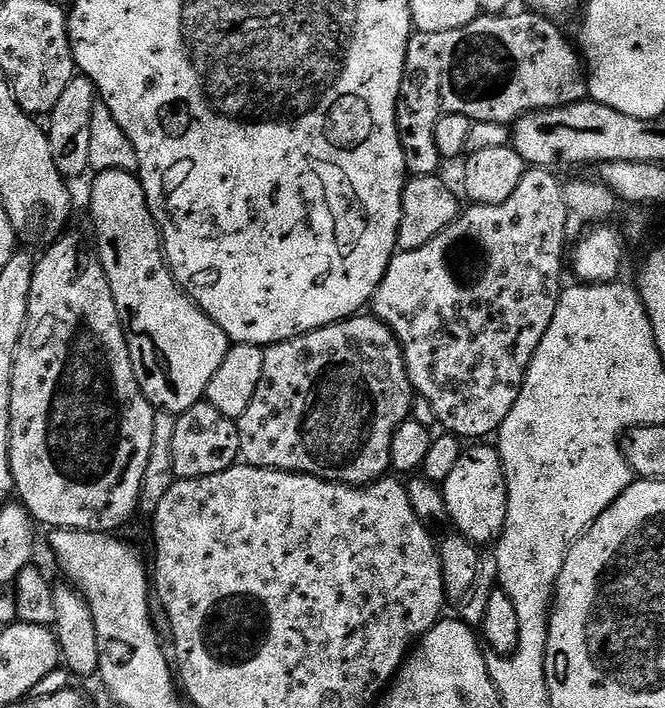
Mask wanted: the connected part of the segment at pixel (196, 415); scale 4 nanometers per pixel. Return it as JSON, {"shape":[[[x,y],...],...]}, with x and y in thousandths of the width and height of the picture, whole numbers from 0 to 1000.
{"shape":[[[311,568],[286,573],[286,579],[265,588],[260,621],[260,669],[272,678],[310,675],[316,669],[334,669],[361,650],[361,626],[355,595],[340,590]]]}

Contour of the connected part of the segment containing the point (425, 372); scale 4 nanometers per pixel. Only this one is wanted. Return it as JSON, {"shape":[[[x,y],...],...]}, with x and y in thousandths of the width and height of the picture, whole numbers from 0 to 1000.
{"shape":[[[795,236],[789,242],[785,257],[779,257],[779,268],[773,268],[773,274],[767,274],[767,280],[761,280],[761,285],[710,288],[699,292],[686,311],[677,314],[677,319],[671,319],[671,325],[660,328],[647,342],[641,342],[641,347],[615,356],[597,355],[574,393],[574,398],[559,417],[558,439],[565,451],[573,452],[595,473],[602,490],[608,493],[608,511],[620,541],[621,555],[647,568],[660,603],[669,612],[693,619],[705,616],[705,623],[710,624],[734,619],[728,616],[737,614],[738,610],[740,614],[750,612],[761,585],[767,585],[773,568],[779,568],[782,547],[791,534],[791,523],[809,494],[809,483],[815,483],[821,466],[827,466],[827,455],[833,455],[833,438],[839,432],[845,411],[842,388],[847,387],[848,379],[851,384],[851,362],[848,367],[847,356],[853,338],[850,331],[853,297],[847,280],[848,260],[835,249],[836,246],[835,242],[823,237]]]}

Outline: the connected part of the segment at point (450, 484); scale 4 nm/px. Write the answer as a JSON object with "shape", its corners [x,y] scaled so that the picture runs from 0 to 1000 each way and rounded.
{"shape":[[[716,624],[699,631],[692,640],[692,650],[677,664],[665,685],[668,691],[668,720],[672,733],[690,756],[699,757],[704,764],[717,771],[734,771],[752,760],[762,723],[762,686],[758,674],[758,660],[752,651],[752,640],[744,631],[732,633],[732,626]]]}

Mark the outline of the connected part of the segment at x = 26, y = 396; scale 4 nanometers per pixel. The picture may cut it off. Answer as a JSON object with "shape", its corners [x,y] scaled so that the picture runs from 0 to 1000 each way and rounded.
{"shape":[[[92,332],[72,350],[72,357],[66,363],[54,367],[54,380],[51,381],[51,393],[45,404],[45,427],[42,428],[42,462],[36,466],[36,476],[27,483],[24,499],[21,500],[21,517],[18,518],[18,549],[15,551],[15,664],[18,665],[18,686],[23,699],[27,702],[29,710],[36,713],[36,719],[48,730],[56,742],[68,740],[72,749],[87,746],[104,746],[105,749],[117,749],[119,751],[159,751],[173,753],[174,746],[180,746],[198,727],[205,729],[209,719],[211,694],[214,692],[214,681],[220,668],[221,653],[226,650],[227,631],[232,626],[232,599],[236,578],[229,575],[229,569],[214,556],[214,551],[208,545],[208,534],[202,534],[202,517],[195,511],[195,494],[192,484],[186,476],[186,462],[180,458],[177,449],[177,438],[171,432],[171,415],[165,415],[165,398],[159,398],[159,387],[150,374],[150,363],[144,360],[140,346],[132,345],[120,333]]]}

